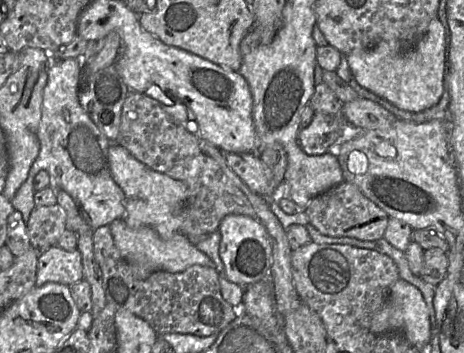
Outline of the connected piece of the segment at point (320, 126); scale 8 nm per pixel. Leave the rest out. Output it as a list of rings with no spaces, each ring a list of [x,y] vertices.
[[[315,113],[310,125],[300,129],[298,143],[307,155],[325,154],[344,139],[347,124],[343,113],[341,116]]]

